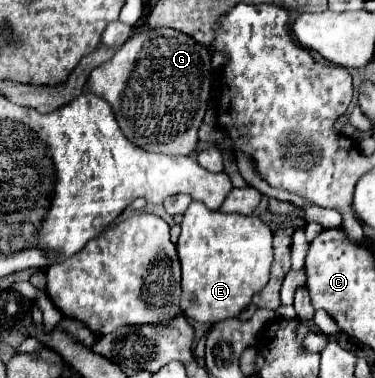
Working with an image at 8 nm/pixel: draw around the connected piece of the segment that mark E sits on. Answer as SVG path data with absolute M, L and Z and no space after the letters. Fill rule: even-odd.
M192 201L184 213L176 249L182 265L180 309L198 323L238 317L254 293L266 287L274 259L272 231L258 215L226 215L210 211L200 201Z

